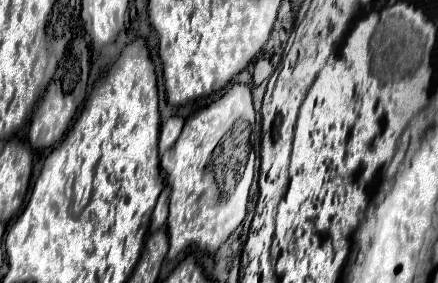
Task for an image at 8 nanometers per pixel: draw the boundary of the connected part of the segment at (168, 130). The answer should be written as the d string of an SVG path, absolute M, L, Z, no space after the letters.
M172 116L162 124L162 128L160 128L160 154L164 154L168 148L174 146L174 142L178 140L178 136L182 132L182 126L184 126L184 118L180 118L180 116Z

